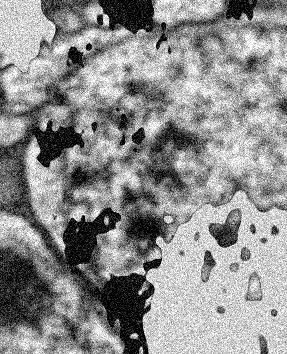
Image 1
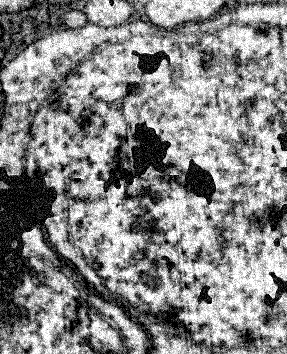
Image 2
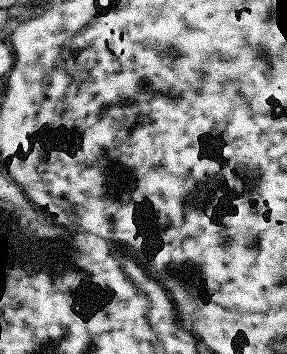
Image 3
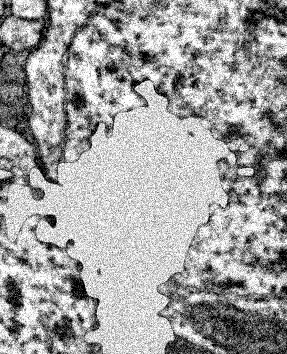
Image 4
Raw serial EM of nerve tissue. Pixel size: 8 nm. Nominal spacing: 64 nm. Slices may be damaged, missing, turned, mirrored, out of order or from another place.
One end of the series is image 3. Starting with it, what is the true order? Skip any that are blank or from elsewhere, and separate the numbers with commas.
3, 1, 2, 4

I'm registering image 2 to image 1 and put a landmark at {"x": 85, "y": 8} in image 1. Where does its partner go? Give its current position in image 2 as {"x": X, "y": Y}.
{"x": 84, "y": 6}

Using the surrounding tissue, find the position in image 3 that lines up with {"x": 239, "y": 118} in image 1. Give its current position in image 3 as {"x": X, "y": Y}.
{"x": 218, "y": 71}

